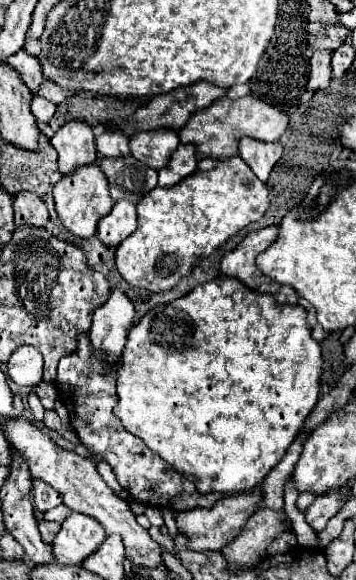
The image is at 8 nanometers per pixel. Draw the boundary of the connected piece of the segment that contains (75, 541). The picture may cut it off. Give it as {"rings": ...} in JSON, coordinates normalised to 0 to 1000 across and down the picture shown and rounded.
{"rings":[[[202,879],[152,928],[152,959],[169,972],[225,972],[242,959],[275,948],[292,928],[298,917],[287,917],[275,897]]]}

